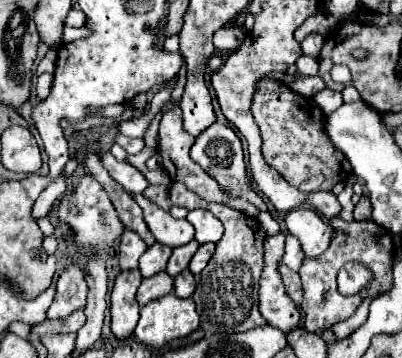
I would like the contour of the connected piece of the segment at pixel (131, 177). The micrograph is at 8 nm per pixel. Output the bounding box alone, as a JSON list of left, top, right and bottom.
[102,152,148,194]

